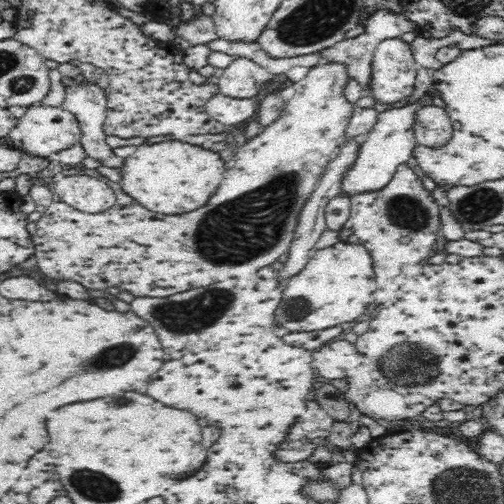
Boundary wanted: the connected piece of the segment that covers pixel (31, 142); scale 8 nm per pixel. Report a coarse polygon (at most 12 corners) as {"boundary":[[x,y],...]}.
{"boundary":[[32,107],[18,119],[26,154],[54,157],[81,140],[63,107]]}

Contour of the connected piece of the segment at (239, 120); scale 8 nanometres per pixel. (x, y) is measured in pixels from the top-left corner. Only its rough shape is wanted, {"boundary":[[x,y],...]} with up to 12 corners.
{"boundary":[[214,94],[206,112],[229,129],[256,117],[259,98]]}

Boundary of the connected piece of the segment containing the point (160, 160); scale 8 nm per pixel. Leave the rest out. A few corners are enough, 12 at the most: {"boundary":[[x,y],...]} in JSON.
{"boundary":[[182,141],[123,159],[121,188],[160,215],[192,212],[222,182],[216,152]]}

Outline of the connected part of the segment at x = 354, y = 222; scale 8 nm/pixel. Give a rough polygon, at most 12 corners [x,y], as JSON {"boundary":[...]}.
{"boundary":[[408,164],[355,194],[340,241],[382,292],[430,256],[441,207]]}

